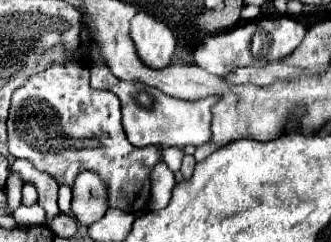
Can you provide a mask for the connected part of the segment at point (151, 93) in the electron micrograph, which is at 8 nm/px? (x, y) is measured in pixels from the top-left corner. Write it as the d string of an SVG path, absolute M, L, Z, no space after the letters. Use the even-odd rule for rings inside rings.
M81 24L81 50L91 58L91 86L99 90L111 90L119 96L121 106L123 106L123 130L127 134L127 140L133 146L177 146L185 148L189 144L201 146L207 140L211 140L211 106L219 100L217 96L207 96L201 100L179 100L173 96L163 94L157 88L151 88L141 82L131 82L131 80L121 80L111 74L109 66L105 64L103 56L99 54L99 48L91 44L89 30L85 24Z

